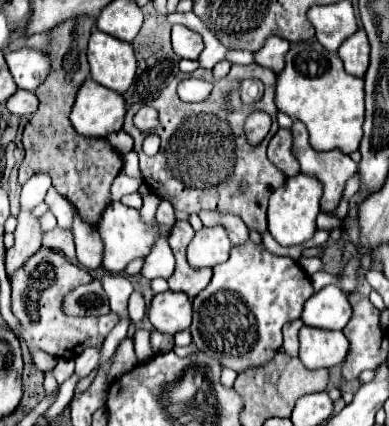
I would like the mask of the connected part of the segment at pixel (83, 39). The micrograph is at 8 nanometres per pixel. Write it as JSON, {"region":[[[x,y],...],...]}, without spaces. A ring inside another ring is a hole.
{"region":[[[77,17],[51,31],[51,73],[35,91],[39,97],[39,109],[31,115],[23,131],[25,159],[19,167],[19,183],[23,185],[37,173],[47,173],[57,193],[71,201],[71,205],[87,223],[97,225],[105,207],[111,203],[109,187],[123,167],[123,157],[111,147],[107,139],[89,139],[79,135],[69,121],[77,91],[89,77],[89,63],[85,53],[93,21],[95,17]]]}

